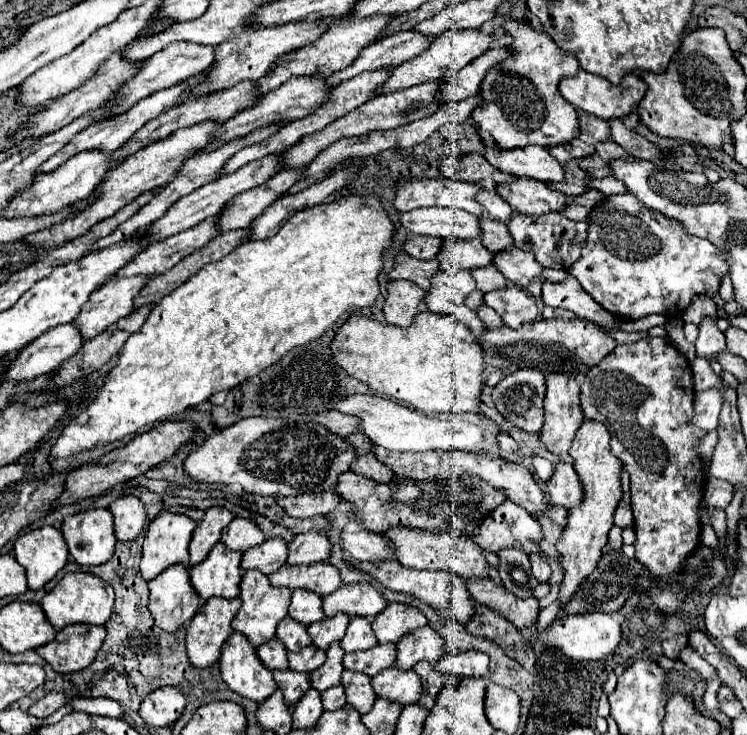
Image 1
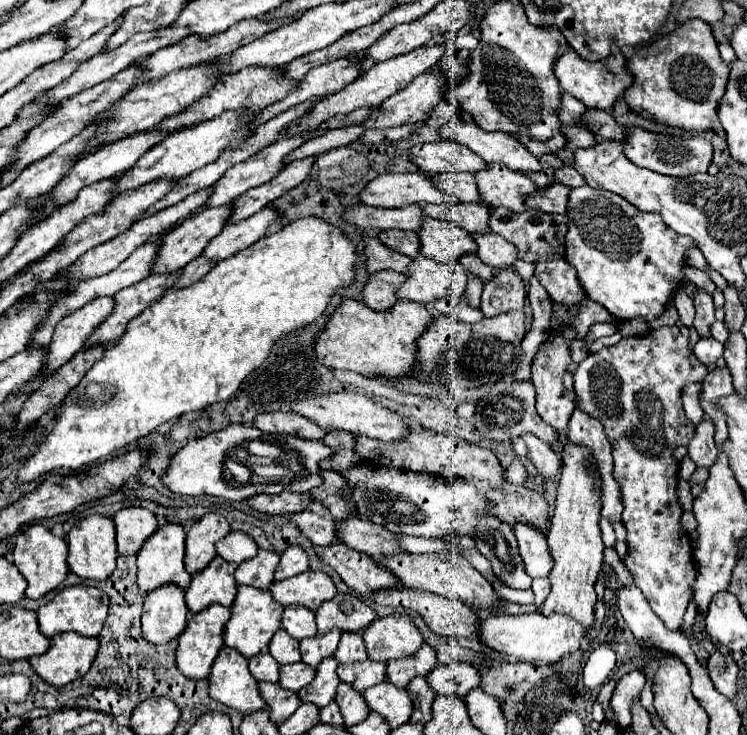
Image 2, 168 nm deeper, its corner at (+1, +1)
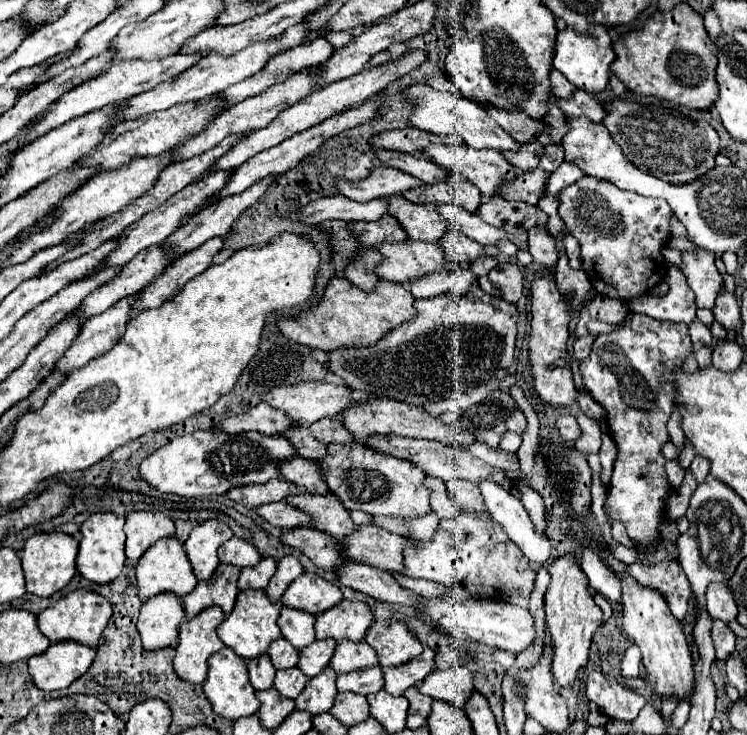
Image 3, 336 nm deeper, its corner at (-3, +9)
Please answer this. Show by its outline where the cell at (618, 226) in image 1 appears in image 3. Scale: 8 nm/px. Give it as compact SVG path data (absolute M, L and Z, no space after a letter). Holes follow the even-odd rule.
M581 177L559 193L559 215L565 221L569 233L579 241L583 271L589 275L589 281L599 295L627 303L633 297L649 293L651 287L665 279L667 265L663 259L663 249L671 235L673 217L673 211L667 201L641 197L631 191L621 191L615 185L593 177Z

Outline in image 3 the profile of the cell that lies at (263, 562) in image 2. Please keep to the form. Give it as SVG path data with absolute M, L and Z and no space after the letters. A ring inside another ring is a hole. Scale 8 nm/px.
M263 557L259 565L251 569L241 569L237 585L239 589L265 589L275 569L277 569L277 561L273 557Z

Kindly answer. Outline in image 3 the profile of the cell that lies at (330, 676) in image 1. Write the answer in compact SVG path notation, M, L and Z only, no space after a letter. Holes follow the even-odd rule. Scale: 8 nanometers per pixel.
M331 667L323 669L323 673L315 675L301 691L301 695L295 699L295 709L309 711L311 715L329 711L337 695L335 681L337 681L337 673Z

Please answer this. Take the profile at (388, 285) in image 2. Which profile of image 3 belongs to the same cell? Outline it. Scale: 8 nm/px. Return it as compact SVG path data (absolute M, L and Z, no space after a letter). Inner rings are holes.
M369 249L365 253L359 253L355 257L355 261L351 261L345 267L345 271L347 271L345 275L355 287L359 287L363 291L373 291L377 281L379 281L379 275L375 273L375 267L381 265L381 261L383 261L381 253L375 251L375 249Z

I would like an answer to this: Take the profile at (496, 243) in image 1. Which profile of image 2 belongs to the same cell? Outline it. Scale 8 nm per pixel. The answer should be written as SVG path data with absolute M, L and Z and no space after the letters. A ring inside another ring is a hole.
M419 203L421 211L427 217L437 219L449 219L463 227L469 233L487 233L489 231L489 207L483 203L441 203L441 205L429 205Z

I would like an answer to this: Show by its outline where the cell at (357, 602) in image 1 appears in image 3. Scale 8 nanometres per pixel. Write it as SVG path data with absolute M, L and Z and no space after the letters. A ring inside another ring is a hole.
M343 599L335 609L327 609L327 613L319 613L315 631L317 639L333 637L335 641L351 639L361 641L367 633L367 629L373 623L373 613L367 603L359 601L347 601Z

